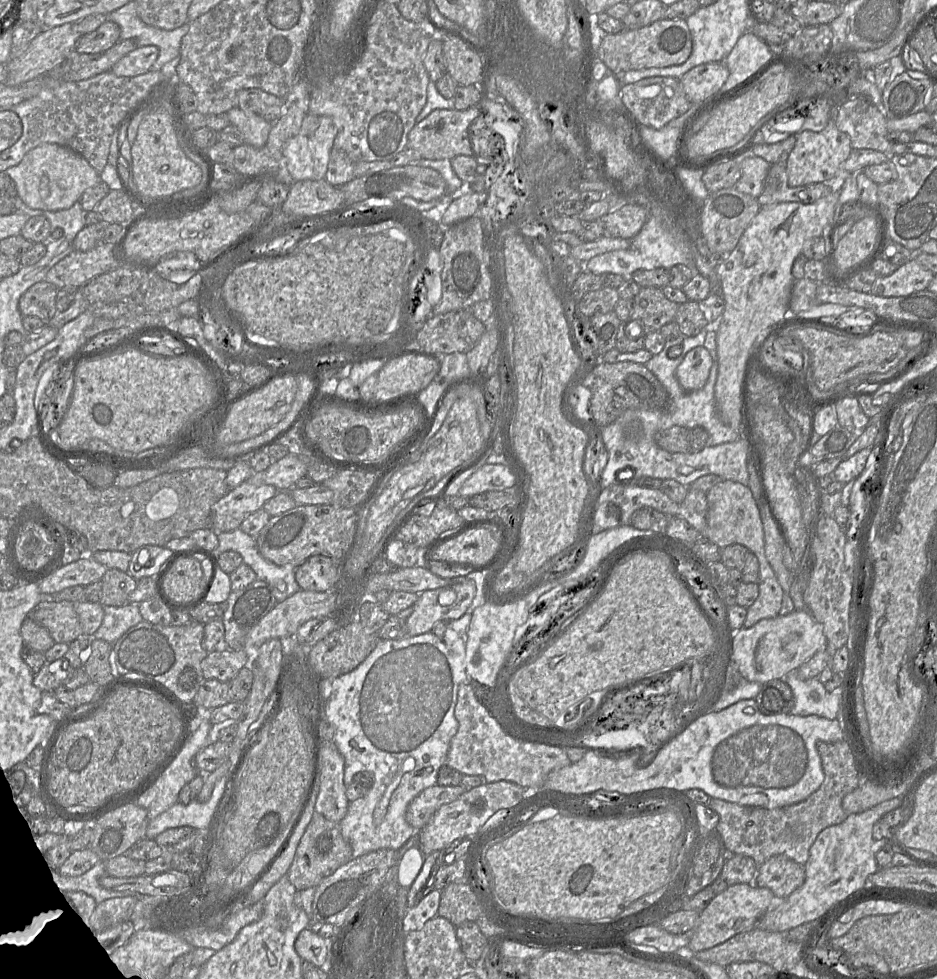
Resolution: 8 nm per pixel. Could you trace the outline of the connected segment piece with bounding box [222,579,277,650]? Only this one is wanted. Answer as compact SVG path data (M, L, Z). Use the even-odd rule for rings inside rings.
M262 580L231 591L222 621L225 629L225 646L231 650L243 649L249 631L277 604L272 587Z

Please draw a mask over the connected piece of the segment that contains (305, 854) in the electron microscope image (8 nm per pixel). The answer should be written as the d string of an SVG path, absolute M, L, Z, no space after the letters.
M314 811L299 844L287 878L296 891L315 888L325 877L352 859L351 846L342 837L339 824Z

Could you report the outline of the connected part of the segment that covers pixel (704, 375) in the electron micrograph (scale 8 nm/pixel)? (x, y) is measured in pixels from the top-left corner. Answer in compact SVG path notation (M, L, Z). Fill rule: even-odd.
M705 347L691 349L676 369L682 389L686 392L701 389L707 382L712 363L712 357Z

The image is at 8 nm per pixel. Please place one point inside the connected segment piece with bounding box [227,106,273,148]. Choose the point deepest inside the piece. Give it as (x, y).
(255, 129)

